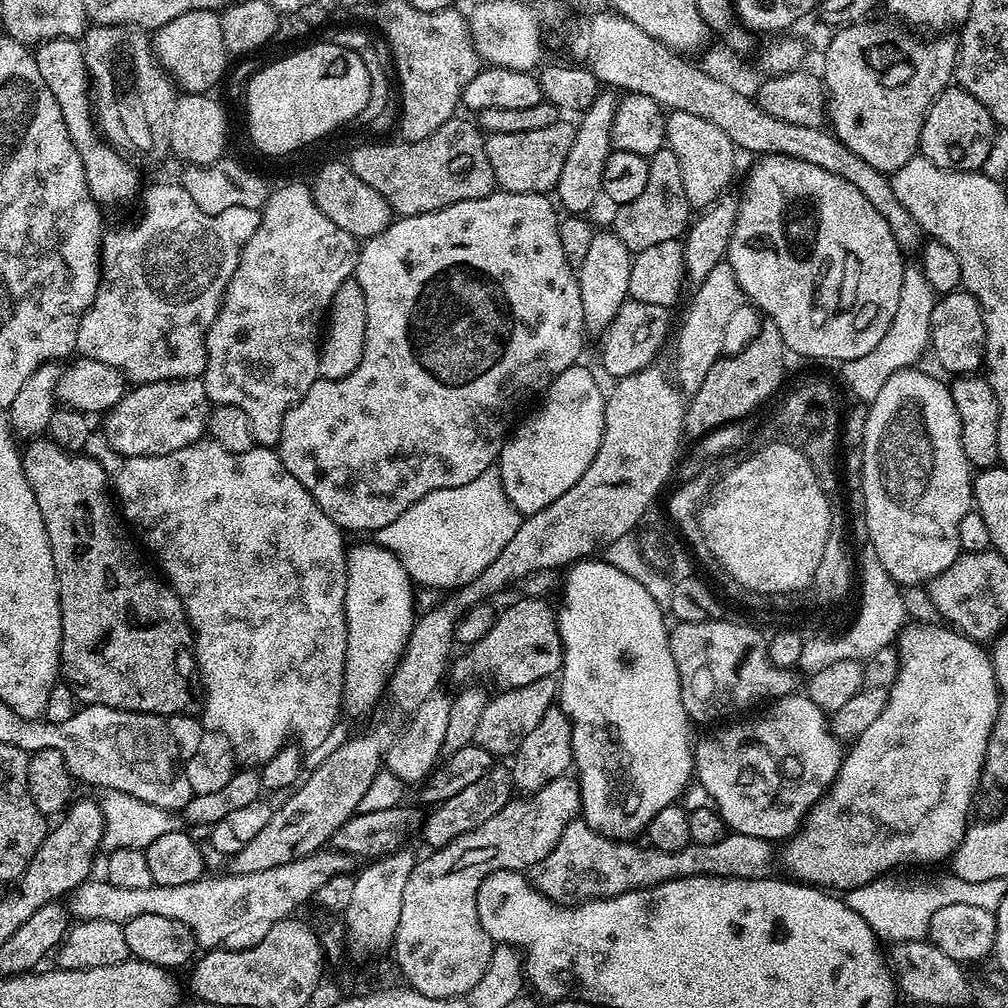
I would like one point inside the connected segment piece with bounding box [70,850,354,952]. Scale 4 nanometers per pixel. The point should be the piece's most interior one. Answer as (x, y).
(233, 912)

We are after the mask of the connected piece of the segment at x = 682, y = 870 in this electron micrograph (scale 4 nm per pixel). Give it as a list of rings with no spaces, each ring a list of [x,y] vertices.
[[[577,818],[570,822],[564,830],[562,830],[562,838],[558,838],[558,846],[554,846],[554,850],[550,850],[550,854],[546,854],[546,858],[542,858],[542,862],[538,862],[535,866],[530,869],[530,883],[537,892],[540,892],[547,900],[553,902],[561,902],[560,900],[572,900],[575,901],[579,898],[581,901],[587,902],[589,900],[602,900],[609,896],[620,896],[623,892],[633,892],[639,888],[653,888],[659,884],[665,884],[666,882],[674,882],[675,880],[681,880],[682,878],[690,878],[691,876],[721,876],[727,880],[755,880],[763,877],[764,872],[768,868],[768,863],[773,863],[774,852],[771,852],[769,841],[763,840],[762,838],[754,838],[753,836],[747,836],[741,832],[729,831],[722,838],[722,842],[714,842],[714,846],[698,846],[697,844],[691,843],[688,847],[678,850],[677,852],[667,852],[666,850],[658,850],[651,846],[643,846],[639,848],[636,842],[621,842],[618,840],[608,840],[604,836],[599,836],[591,826],[588,825],[583,818]]]

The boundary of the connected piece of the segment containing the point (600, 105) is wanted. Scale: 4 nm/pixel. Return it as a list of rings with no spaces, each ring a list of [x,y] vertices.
[[[604,90],[596,97],[594,103],[579,117],[574,134],[574,146],[570,146],[570,154],[566,154],[566,166],[562,166],[562,174],[554,189],[555,199],[560,199],[559,207],[568,214],[584,214],[587,208],[601,195],[600,183],[602,170],[606,166],[606,158],[612,147],[612,119],[616,113],[618,96],[615,91]]]

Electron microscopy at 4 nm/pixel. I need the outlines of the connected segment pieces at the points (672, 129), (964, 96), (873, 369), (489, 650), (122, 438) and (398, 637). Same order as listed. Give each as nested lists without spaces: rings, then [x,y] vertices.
[[[669,111],[664,122],[666,147],[678,158],[678,175],[682,178],[682,190],[686,190],[689,209],[703,210],[712,207],[725,195],[728,183],[736,172],[738,149],[714,122],[698,118],[695,114]]]
[[[949,86],[942,94],[938,94],[938,98],[926,114],[918,152],[925,160],[944,169],[945,172],[974,172],[983,169],[986,154],[990,154],[990,146],[994,142],[997,131],[998,125],[990,118],[990,110],[986,110],[986,106],[982,106],[982,102],[974,98],[974,94],[959,86]]]
[[[905,267],[902,290],[898,298],[898,310],[894,310],[894,318],[890,322],[886,334],[882,334],[882,342],[878,342],[878,346],[874,346],[874,350],[870,350],[870,354],[862,354],[862,358],[843,361],[844,380],[848,383],[849,390],[858,399],[870,402],[878,394],[878,390],[882,390],[882,386],[886,386],[886,382],[895,372],[913,367],[917,363],[916,359],[923,352],[929,351],[932,330],[930,314],[934,310],[936,302],[937,297],[919,267]]]
[[[519,598],[509,606],[505,612],[497,615],[494,626],[490,628],[490,634],[471,645],[468,652],[460,661],[453,663],[450,668],[450,676],[460,682],[468,682],[471,676],[492,675],[492,680],[497,689],[517,688],[518,686],[530,686],[530,682],[538,682],[547,676],[556,676],[560,665],[564,662],[564,649],[560,647],[560,631],[556,628],[556,612],[547,603],[547,599]]]
[[[203,379],[159,380],[153,384],[138,384],[125,391],[124,397],[103,413],[102,435],[121,458],[161,456],[163,452],[182,450],[182,446],[190,446],[201,439],[208,427],[209,413],[210,401]]]
[[[375,542],[369,544],[360,544],[356,549],[349,551],[346,556],[348,562],[348,581],[346,582],[346,606],[344,613],[346,614],[346,658],[344,659],[344,699],[342,701],[343,707],[348,708],[372,708],[380,700],[380,695],[385,695],[386,681],[391,677],[392,671],[395,670],[396,664],[400,661],[401,656],[404,655],[404,647],[408,645],[408,639],[412,633],[412,628],[416,625],[418,619],[417,610],[418,604],[414,599],[414,592],[412,596],[412,588],[414,589],[414,581],[408,576],[408,572],[402,566],[402,562],[397,559],[395,554],[389,548],[382,548]]]

